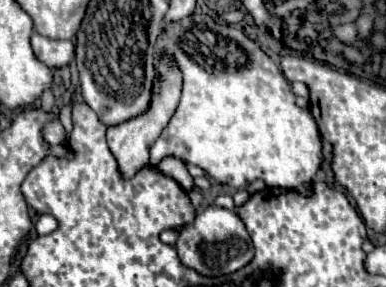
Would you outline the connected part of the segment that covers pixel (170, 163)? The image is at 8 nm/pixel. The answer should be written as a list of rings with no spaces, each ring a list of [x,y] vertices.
[[[165,157],[159,165],[157,165],[157,169],[159,171],[163,171],[165,175],[169,175],[169,177],[173,177],[181,187],[193,187],[193,183],[191,183],[191,175],[187,173],[187,169],[183,167],[183,163],[179,161],[179,159],[175,159],[175,157]]]

